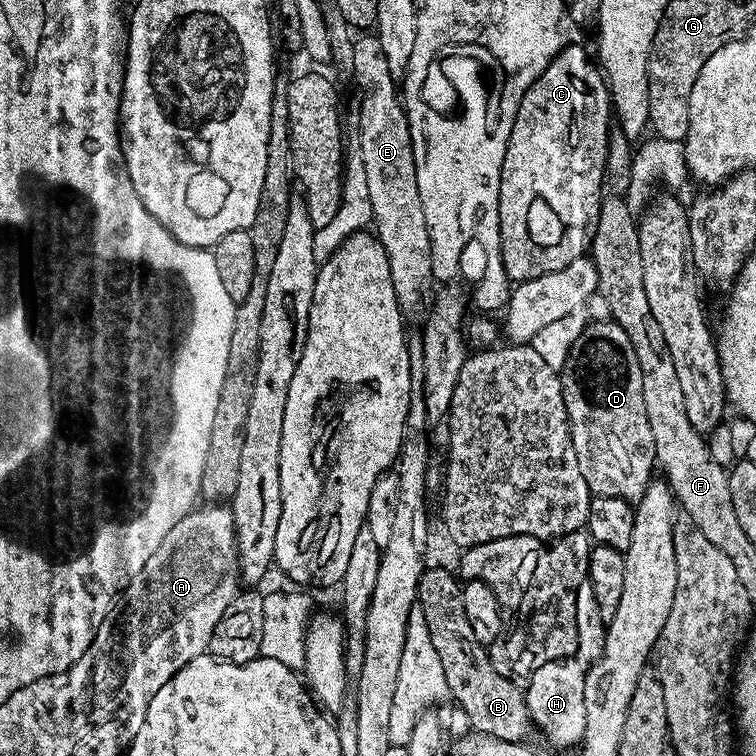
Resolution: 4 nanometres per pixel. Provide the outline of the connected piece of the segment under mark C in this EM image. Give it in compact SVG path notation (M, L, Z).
M577 42L568 45L561 50L551 62L542 70L542 74L526 90L522 102L518 106L518 114L514 118L514 126L510 132L510 142L506 146L506 158L502 158L502 170L500 171L500 197L498 198L498 214L500 215L500 257L502 266L506 270L509 281L519 282L530 278L542 278L542 274L554 274L554 270L560 270L570 266L570 262L577 260L579 256L589 251L592 243L592 235L598 222L600 202L606 192L606 158L608 157L608 130L614 124L614 109L610 89L606 83L606 77L598 67L597 61L584 60L588 52L583 48L583 43Z

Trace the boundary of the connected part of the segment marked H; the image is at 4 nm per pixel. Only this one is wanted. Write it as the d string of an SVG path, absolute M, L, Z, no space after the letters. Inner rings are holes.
M565 658L563 660L551 660L541 666L526 684L524 693L526 706L529 710L529 718L537 729L544 731L544 736L556 748L568 748L579 745L584 739L586 730L586 702L584 701L584 673L585 665L575 658Z

